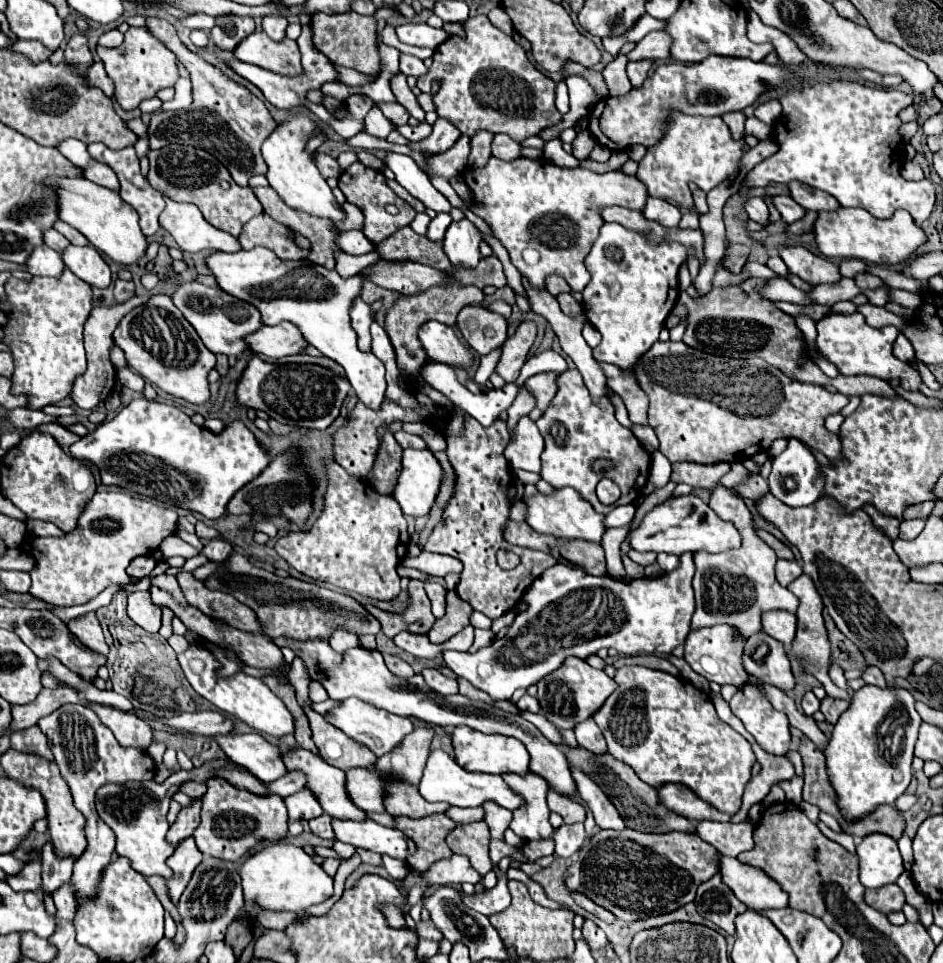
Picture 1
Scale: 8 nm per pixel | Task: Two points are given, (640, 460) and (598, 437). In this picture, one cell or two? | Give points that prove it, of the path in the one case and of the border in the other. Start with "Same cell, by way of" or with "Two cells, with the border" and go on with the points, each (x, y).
Same cell, by way of (622, 441)

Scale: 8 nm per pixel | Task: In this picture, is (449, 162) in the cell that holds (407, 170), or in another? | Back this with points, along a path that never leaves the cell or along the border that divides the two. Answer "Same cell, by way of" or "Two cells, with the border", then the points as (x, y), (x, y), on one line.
Two cells, with the border (425, 172), (433, 186), (441, 194), (445, 195), (445, 198), (449, 200), (453, 208)

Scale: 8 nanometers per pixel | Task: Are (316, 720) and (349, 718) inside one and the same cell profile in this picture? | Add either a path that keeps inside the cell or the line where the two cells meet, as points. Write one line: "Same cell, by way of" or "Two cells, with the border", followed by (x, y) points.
Two cells, with the border (325, 715), (327, 722), (332, 722), (333, 726), (348, 734), (353, 740), (368, 746), (378, 757)

